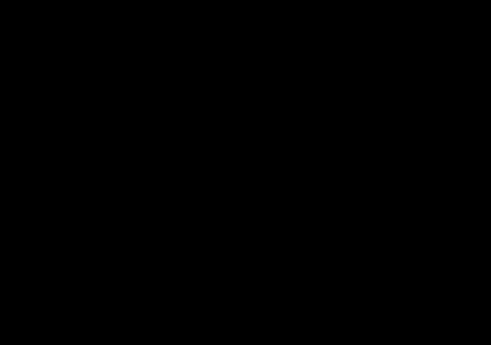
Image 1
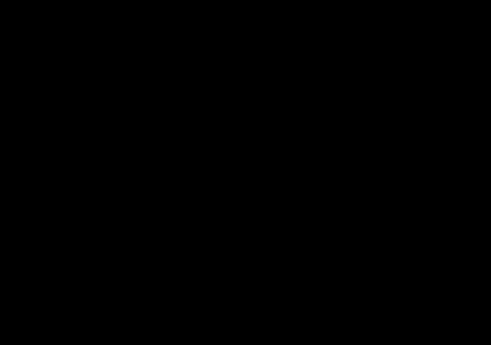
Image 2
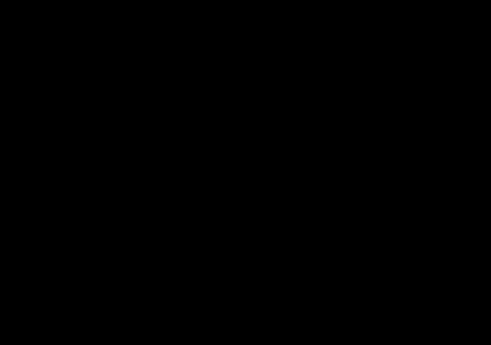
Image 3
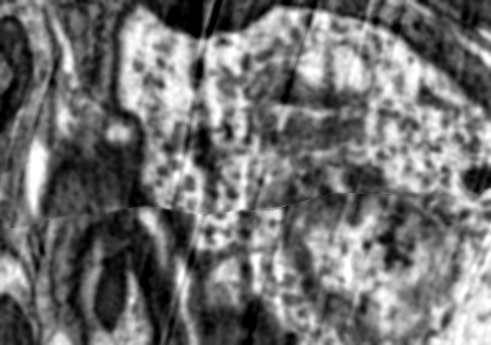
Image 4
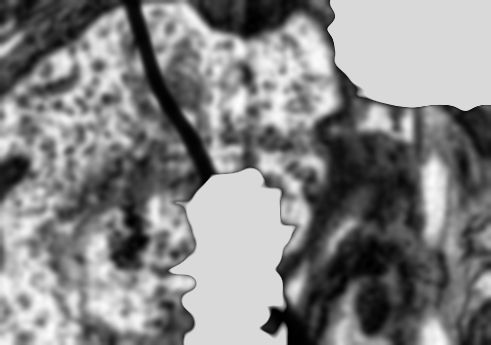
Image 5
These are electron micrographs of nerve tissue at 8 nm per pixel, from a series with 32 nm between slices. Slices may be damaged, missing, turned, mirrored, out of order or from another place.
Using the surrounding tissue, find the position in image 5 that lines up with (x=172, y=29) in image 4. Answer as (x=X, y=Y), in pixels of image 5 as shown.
(x=269, y=39)

